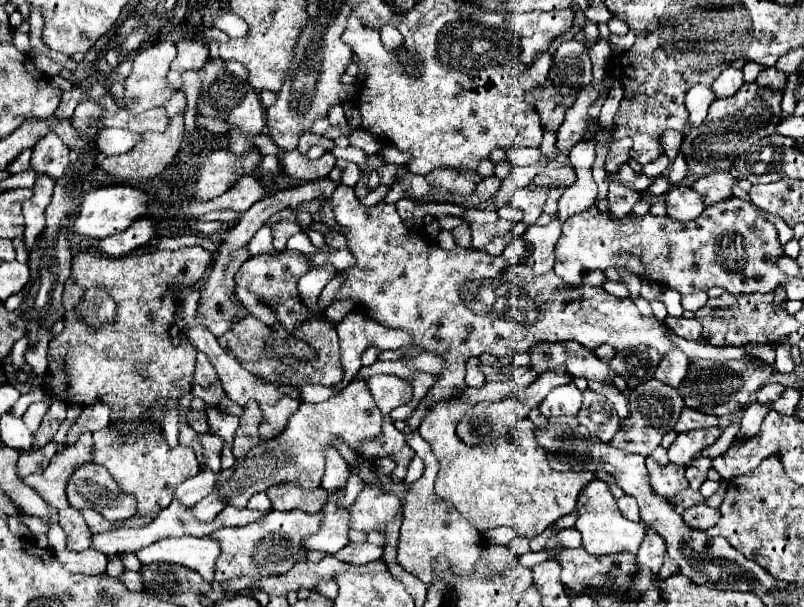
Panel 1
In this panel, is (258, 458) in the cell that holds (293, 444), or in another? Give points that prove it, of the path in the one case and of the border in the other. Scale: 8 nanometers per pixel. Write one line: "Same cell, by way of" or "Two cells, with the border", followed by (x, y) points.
Same cell, by way of (275, 451)

